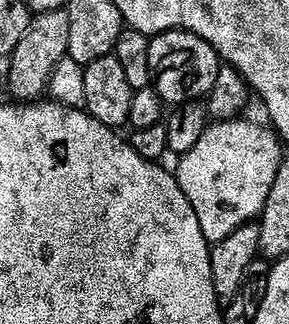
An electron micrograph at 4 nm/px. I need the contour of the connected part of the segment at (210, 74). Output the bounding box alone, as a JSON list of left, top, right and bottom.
[148,30,222,108]

